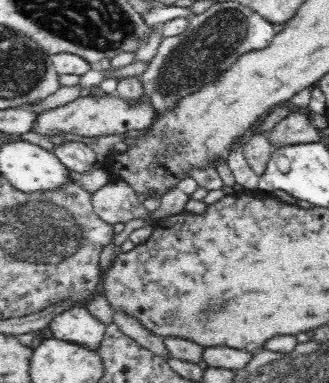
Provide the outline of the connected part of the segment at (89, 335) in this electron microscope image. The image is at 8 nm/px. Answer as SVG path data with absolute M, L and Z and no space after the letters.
M79 304L56 315L49 322L48 328L55 339L75 342L90 350L97 350L108 324L94 317L86 305Z

